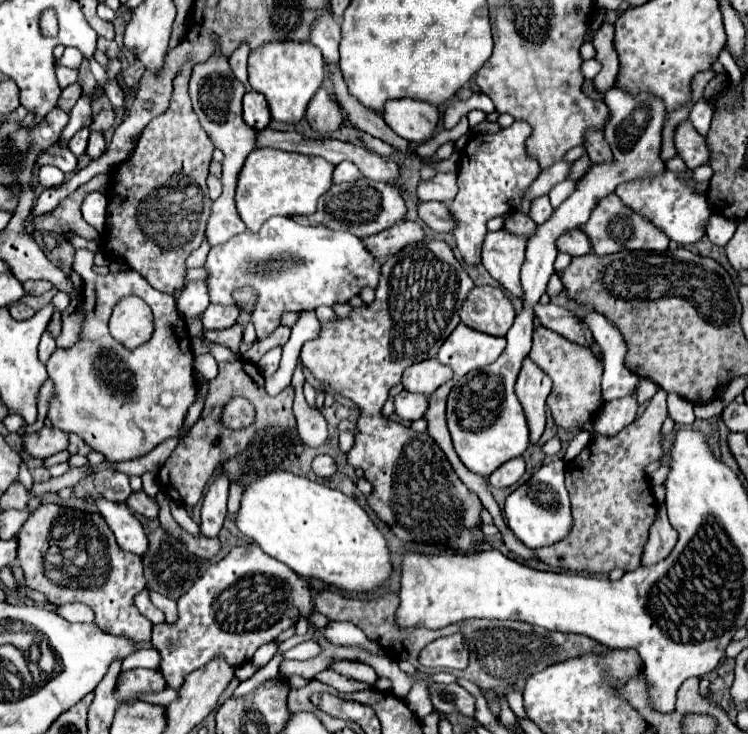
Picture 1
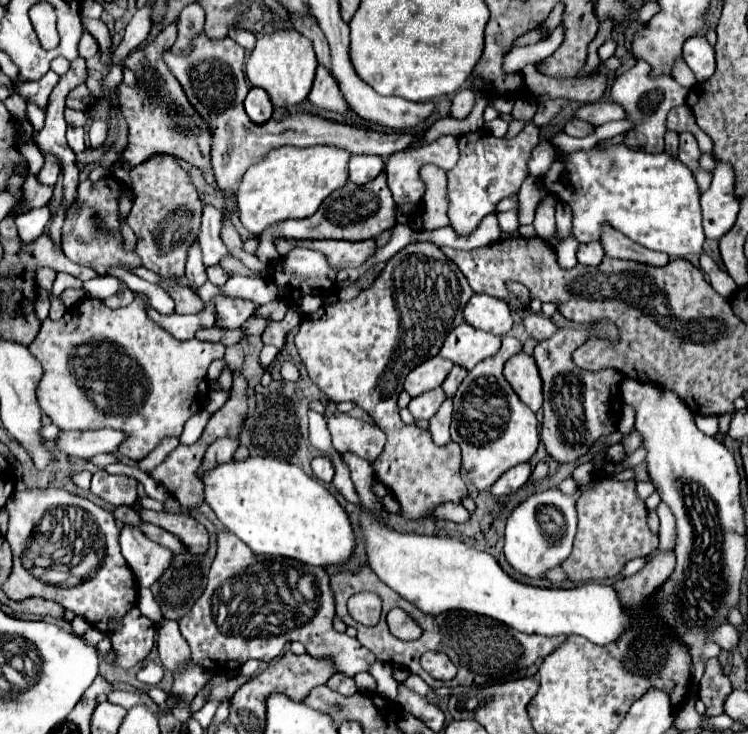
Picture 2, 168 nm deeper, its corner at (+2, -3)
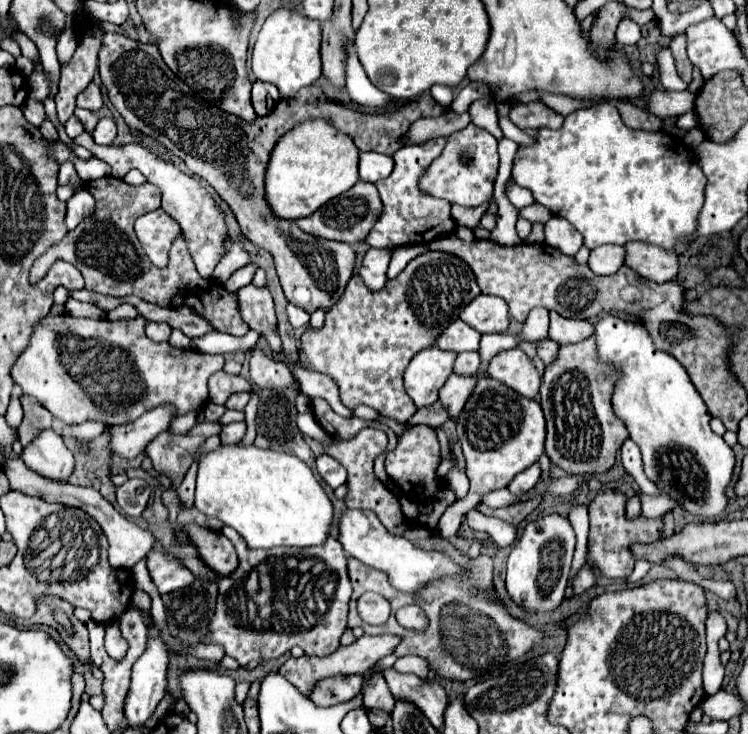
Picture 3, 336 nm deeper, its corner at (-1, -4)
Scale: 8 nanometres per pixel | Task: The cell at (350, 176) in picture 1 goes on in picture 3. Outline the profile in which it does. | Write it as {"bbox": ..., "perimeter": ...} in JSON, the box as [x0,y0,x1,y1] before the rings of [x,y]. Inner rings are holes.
{"bbox":[359,152,393,182],"perimeter":[[[363,152],[359,160],[359,176],[363,182],[377,182],[387,178],[393,170],[393,158],[377,152]]]}

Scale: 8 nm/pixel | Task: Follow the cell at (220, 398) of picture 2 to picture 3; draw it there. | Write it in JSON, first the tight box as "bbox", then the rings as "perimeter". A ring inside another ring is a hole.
{"bbox":[225,392,251,410],"perimeter":[[[237,392],[235,394],[231,394],[231,396],[229,396],[229,400],[227,400],[227,404],[225,404],[225,408],[243,410],[243,408],[247,406],[249,398],[251,398],[251,392]]]}

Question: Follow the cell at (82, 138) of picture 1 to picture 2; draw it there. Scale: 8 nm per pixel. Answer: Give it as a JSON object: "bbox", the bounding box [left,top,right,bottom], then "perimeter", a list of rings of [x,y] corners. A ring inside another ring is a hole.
{"bbox":[68,127,86,153],"perimeter":[[[68,127],[68,145],[72,147],[74,153],[82,153],[86,151],[86,145],[84,145],[84,129],[82,127]]]}

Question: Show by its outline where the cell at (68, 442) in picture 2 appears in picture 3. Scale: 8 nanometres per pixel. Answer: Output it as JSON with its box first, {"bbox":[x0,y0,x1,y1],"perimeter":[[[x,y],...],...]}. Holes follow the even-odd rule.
{"bbox":[111,404,175,460],"perimeter":[[[161,404],[153,410],[145,412],[141,418],[123,424],[123,426],[111,426],[111,448],[117,456],[133,460],[139,452],[145,450],[145,446],[163,430],[171,426],[175,420],[175,406],[173,404]]]}

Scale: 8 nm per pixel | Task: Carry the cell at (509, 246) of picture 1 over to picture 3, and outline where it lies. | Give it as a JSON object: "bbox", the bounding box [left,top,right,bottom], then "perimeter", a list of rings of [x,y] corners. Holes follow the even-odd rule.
{"bbox":[537,339,559,366],"perimeter":[[[550,339],[543,340],[537,344],[537,356],[543,360],[545,366],[551,364],[557,355],[559,345]]]}

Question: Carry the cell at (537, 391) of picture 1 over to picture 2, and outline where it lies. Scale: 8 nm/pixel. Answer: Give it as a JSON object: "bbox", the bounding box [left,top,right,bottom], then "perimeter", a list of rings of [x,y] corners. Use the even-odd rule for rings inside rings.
{"bbox":[504,353,544,413],"perimeter":[[[518,353],[510,357],[504,367],[504,377],[512,385],[520,401],[526,403],[534,413],[542,407],[542,401],[544,401],[542,379],[532,355]]]}

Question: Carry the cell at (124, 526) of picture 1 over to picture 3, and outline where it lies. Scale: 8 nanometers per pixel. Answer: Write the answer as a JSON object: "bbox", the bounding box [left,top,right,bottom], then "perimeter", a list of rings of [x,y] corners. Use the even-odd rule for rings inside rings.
{"bbox":[147,552,195,594],"perimeter":[[[149,552],[147,568],[149,568],[149,574],[161,594],[167,594],[167,592],[173,592],[179,588],[187,588],[195,582],[193,574],[187,568],[183,568],[181,564],[169,560],[167,554]]]}

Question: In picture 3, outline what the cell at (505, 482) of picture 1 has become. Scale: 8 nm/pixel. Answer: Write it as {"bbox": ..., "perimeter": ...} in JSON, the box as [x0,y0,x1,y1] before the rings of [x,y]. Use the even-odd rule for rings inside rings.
{"bbox":[507,464,541,496],"perimeter":[[[533,464],[531,468],[523,470],[519,476],[515,476],[515,480],[507,486],[515,496],[521,496],[525,494],[527,490],[531,490],[537,482],[539,482],[539,476],[541,476],[541,470],[539,470],[539,464]]]}

